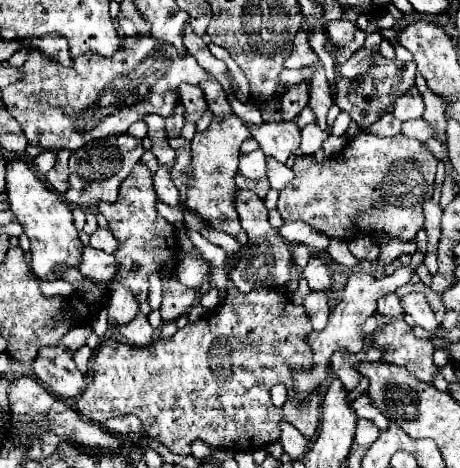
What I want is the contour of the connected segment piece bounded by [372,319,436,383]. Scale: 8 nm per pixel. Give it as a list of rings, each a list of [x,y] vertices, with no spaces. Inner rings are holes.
[[[394,319],[388,323],[374,337],[372,345],[384,349],[382,361],[398,361],[398,367],[406,367],[410,375],[418,375],[424,383],[432,383],[436,371],[432,361],[434,345],[430,339],[418,339],[406,321]]]

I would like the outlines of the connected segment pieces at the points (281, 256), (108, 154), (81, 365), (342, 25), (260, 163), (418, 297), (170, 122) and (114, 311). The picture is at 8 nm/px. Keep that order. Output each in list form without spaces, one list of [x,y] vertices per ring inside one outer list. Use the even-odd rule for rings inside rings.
[[[238,189],[238,199],[236,199],[236,211],[240,215],[242,229],[248,235],[248,247],[250,253],[240,253],[240,259],[236,267],[230,271],[230,281],[234,287],[242,293],[250,293],[252,289],[258,287],[268,287],[276,289],[284,283],[290,281],[290,265],[292,265],[292,255],[288,245],[284,243],[282,235],[268,223],[268,209],[260,197],[256,197],[252,191]]]
[[[127,133],[106,137],[106,139],[96,139],[84,147],[76,149],[70,155],[70,179],[68,179],[68,191],[64,193],[64,199],[68,199],[68,203],[80,205],[80,207],[116,203],[120,183],[132,173],[134,165],[140,161],[142,153],[144,153],[142,139],[132,137]]]
[[[82,345],[76,353],[74,353],[74,361],[78,365],[78,369],[86,375],[88,373],[88,363],[90,363],[90,357],[92,357],[92,349],[88,345]]]
[[[342,19],[330,21],[324,31],[328,33],[328,41],[336,47],[336,61],[346,63],[364,43],[366,33],[358,29],[354,23],[346,23]]]
[[[256,149],[252,153],[240,153],[238,171],[250,181],[266,177],[266,155],[262,153],[262,149]]]
[[[408,293],[400,299],[404,313],[412,315],[416,325],[420,325],[426,331],[436,331],[438,323],[434,319],[434,311],[428,305],[428,299],[424,293]]]
[[[176,105],[176,113],[166,119],[166,135],[176,137],[176,135],[180,135],[182,127],[184,127],[184,107]]]
[[[122,283],[110,287],[108,317],[110,317],[112,327],[132,321],[132,317],[136,317],[138,311],[140,311],[138,301],[136,301],[136,297],[132,297],[132,293],[128,293],[128,287],[124,287]]]

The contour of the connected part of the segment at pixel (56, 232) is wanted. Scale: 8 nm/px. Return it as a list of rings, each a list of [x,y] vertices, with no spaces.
[[[10,161],[6,169],[8,183],[8,203],[14,215],[18,217],[24,233],[30,237],[30,255],[32,271],[40,281],[56,281],[60,269],[78,267],[82,261],[82,241],[72,221],[72,211],[62,195],[54,193],[46,183],[42,183],[34,169],[26,161]]]

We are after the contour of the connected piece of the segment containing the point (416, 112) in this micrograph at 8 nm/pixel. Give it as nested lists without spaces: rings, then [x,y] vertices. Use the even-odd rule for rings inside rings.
[[[412,87],[406,95],[396,99],[392,115],[400,121],[408,121],[408,119],[420,119],[422,113],[424,113],[424,101],[420,97],[420,91]]]

